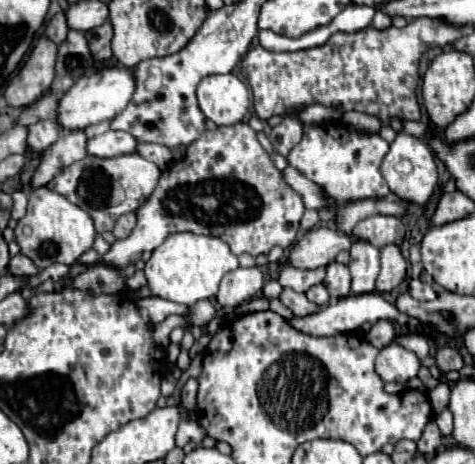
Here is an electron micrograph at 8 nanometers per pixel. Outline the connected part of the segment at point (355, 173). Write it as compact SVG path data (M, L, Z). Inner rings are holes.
M335 122L329 126L303 126L303 140L289 152L287 162L327 194L333 194L337 204L343 204L347 200L355 202L389 194L389 186L379 172L381 160L387 152L389 142L379 134L359 134L349 130L349 126Z

